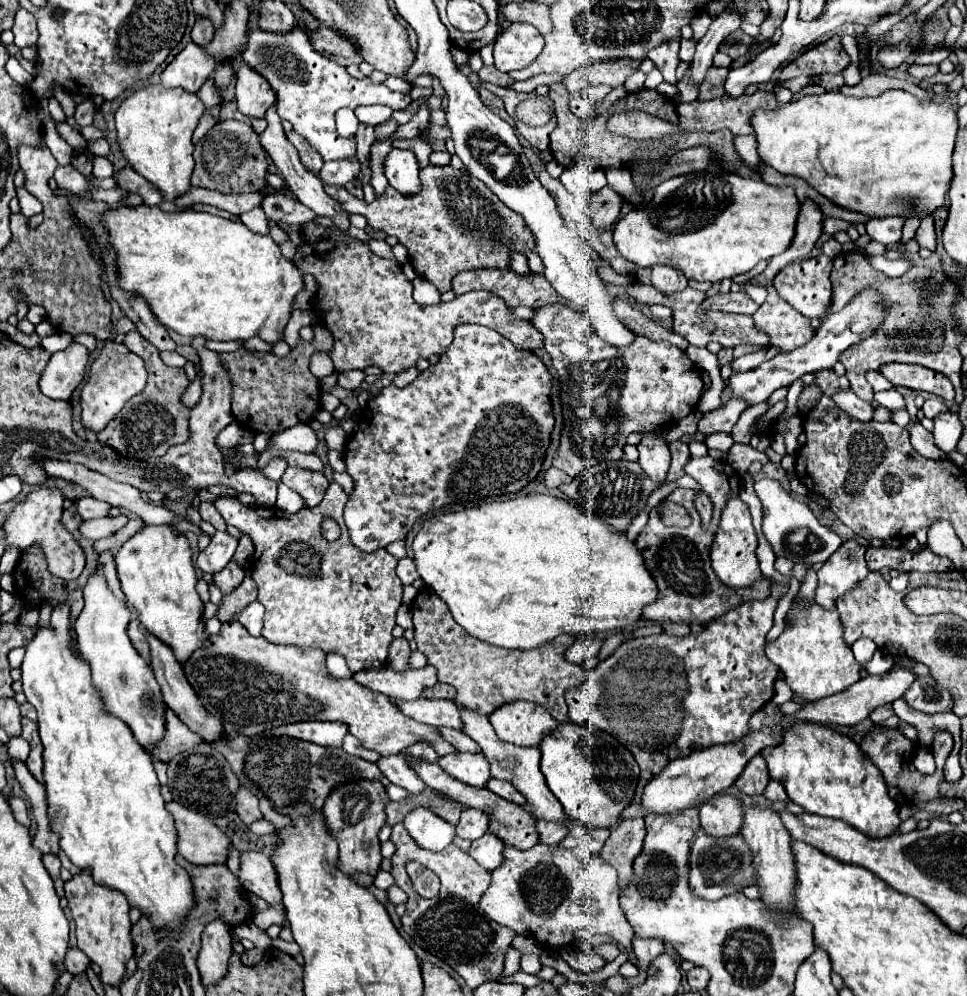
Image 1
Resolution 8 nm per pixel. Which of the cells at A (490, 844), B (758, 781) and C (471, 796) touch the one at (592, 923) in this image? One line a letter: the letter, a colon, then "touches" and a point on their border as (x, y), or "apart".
A: touches (502, 860)
B: apart
C: touches (520, 848)

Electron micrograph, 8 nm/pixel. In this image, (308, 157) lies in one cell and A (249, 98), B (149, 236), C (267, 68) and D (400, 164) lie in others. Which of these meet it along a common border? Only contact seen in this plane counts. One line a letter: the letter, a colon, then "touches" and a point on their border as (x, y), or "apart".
A: apart
B: apart
C: touches (309, 144)
D: apart

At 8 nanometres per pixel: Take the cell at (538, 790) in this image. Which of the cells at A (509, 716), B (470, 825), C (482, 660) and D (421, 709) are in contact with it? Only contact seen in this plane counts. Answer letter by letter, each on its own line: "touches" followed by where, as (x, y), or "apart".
A: touches (504, 740)
B: apart
C: touches (473, 710)
D: touches (461, 718)

